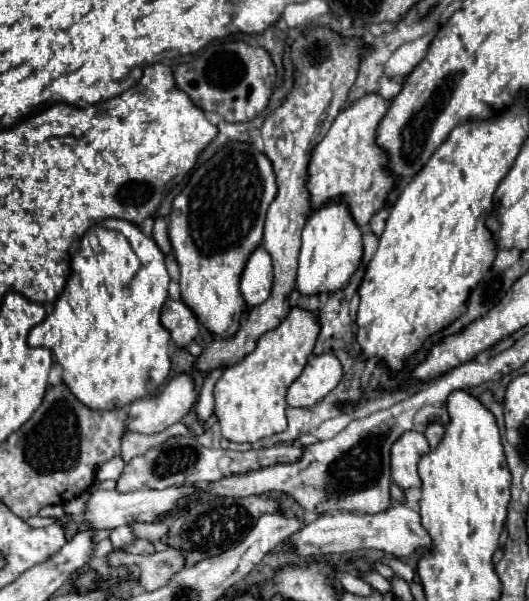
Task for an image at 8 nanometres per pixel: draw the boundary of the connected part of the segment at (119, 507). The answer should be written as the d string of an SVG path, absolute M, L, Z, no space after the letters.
M191 486L165 488L165 490L137 490L129 494L119 494L117 490L97 490L89 496L83 512L83 522L87 522L93 530L113 530L121 524L129 522L153 522L163 512L171 510L175 504L183 500L183 496L191 492Z

